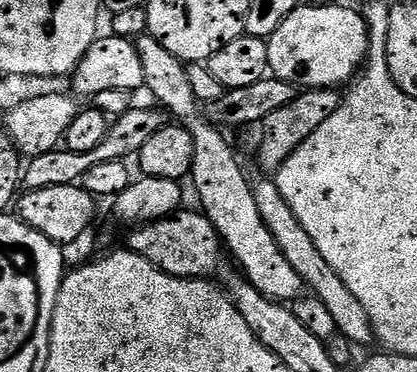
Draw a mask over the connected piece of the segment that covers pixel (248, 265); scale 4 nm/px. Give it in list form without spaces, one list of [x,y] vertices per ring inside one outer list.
[[[151,35],[135,38],[134,48],[142,63],[144,89],[152,92],[153,99],[157,101],[155,104],[165,114],[173,113],[176,116],[173,118],[188,129],[194,139],[190,182],[192,181],[202,205],[201,212],[218,231],[227,252],[231,256],[233,254],[242,267],[245,280],[273,301],[295,302],[305,290],[304,281],[290,267],[274,237],[267,230],[254,200],[250,179],[240,167],[231,145],[224,137],[226,135],[208,121],[202,112],[201,102],[194,95],[194,87],[190,87],[188,65],[170,55],[170,51],[166,51],[166,47],[162,47],[162,43],[158,43],[158,39]]]

